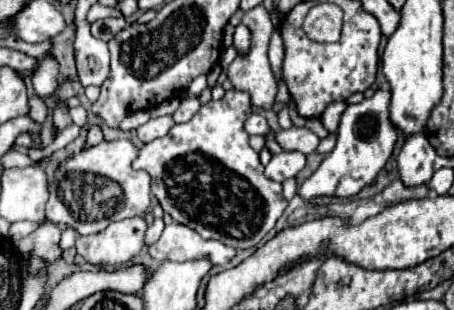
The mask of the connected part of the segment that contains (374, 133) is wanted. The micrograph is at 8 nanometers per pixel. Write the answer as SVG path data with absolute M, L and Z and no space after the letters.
M377 90L371 98L347 106L337 128L337 144L333 152L327 154L319 168L299 186L297 194L303 200L311 200L315 196L349 198L359 194L365 186L373 184L375 176L389 160L397 140L397 130L389 122L389 98L391 98L389 90Z

